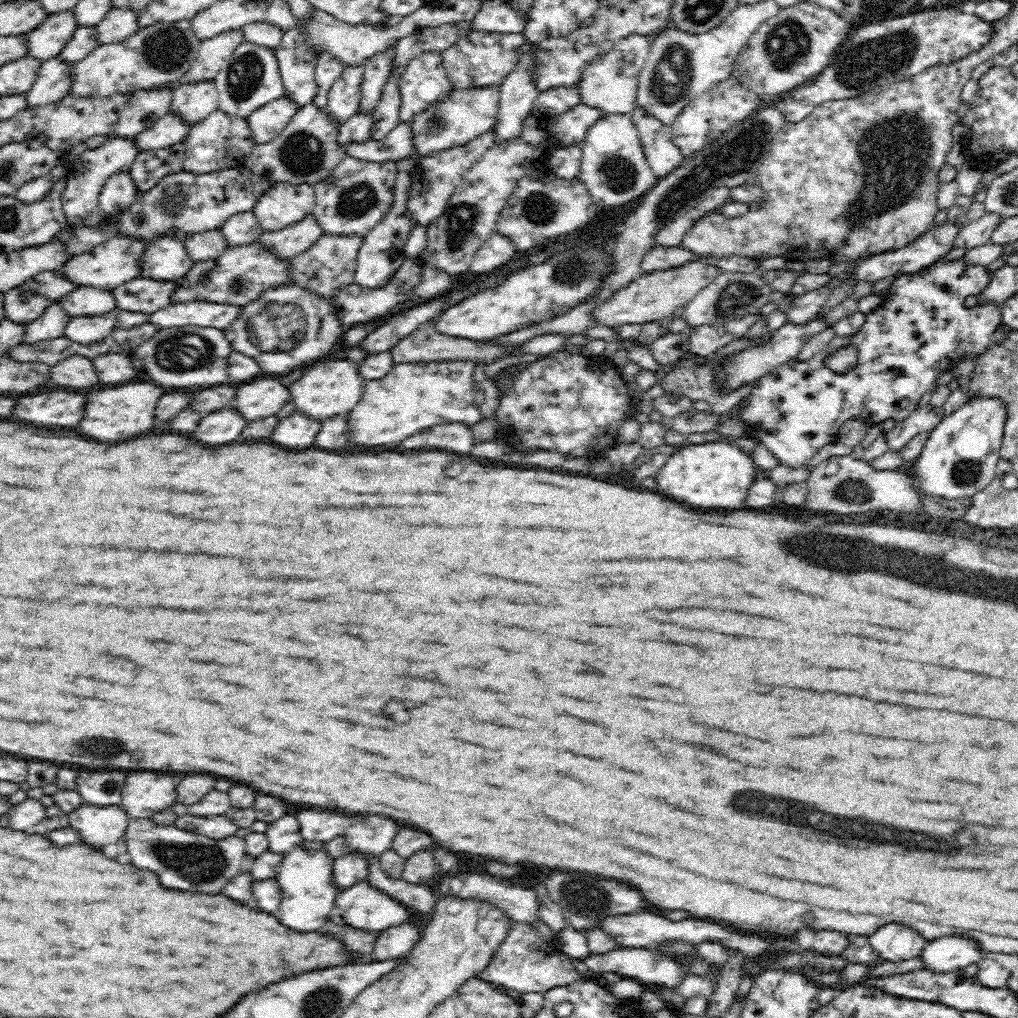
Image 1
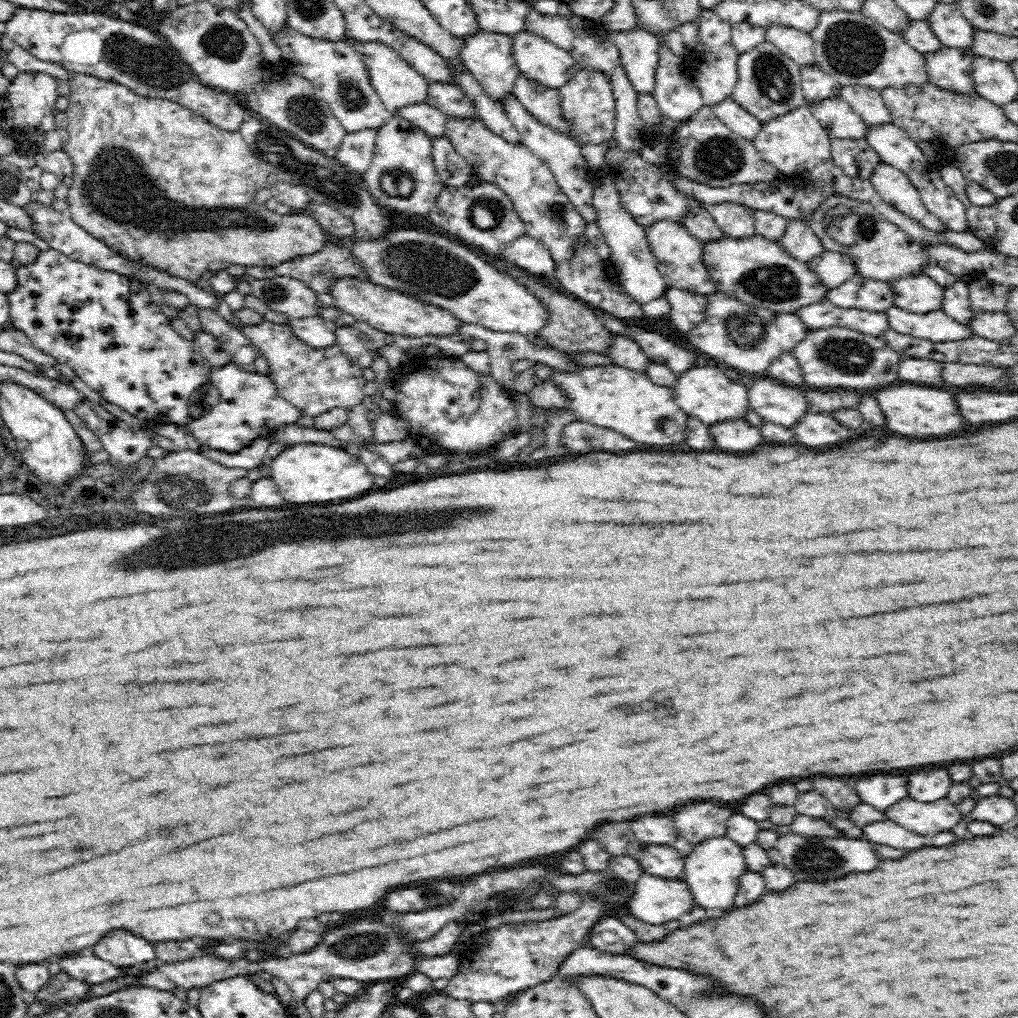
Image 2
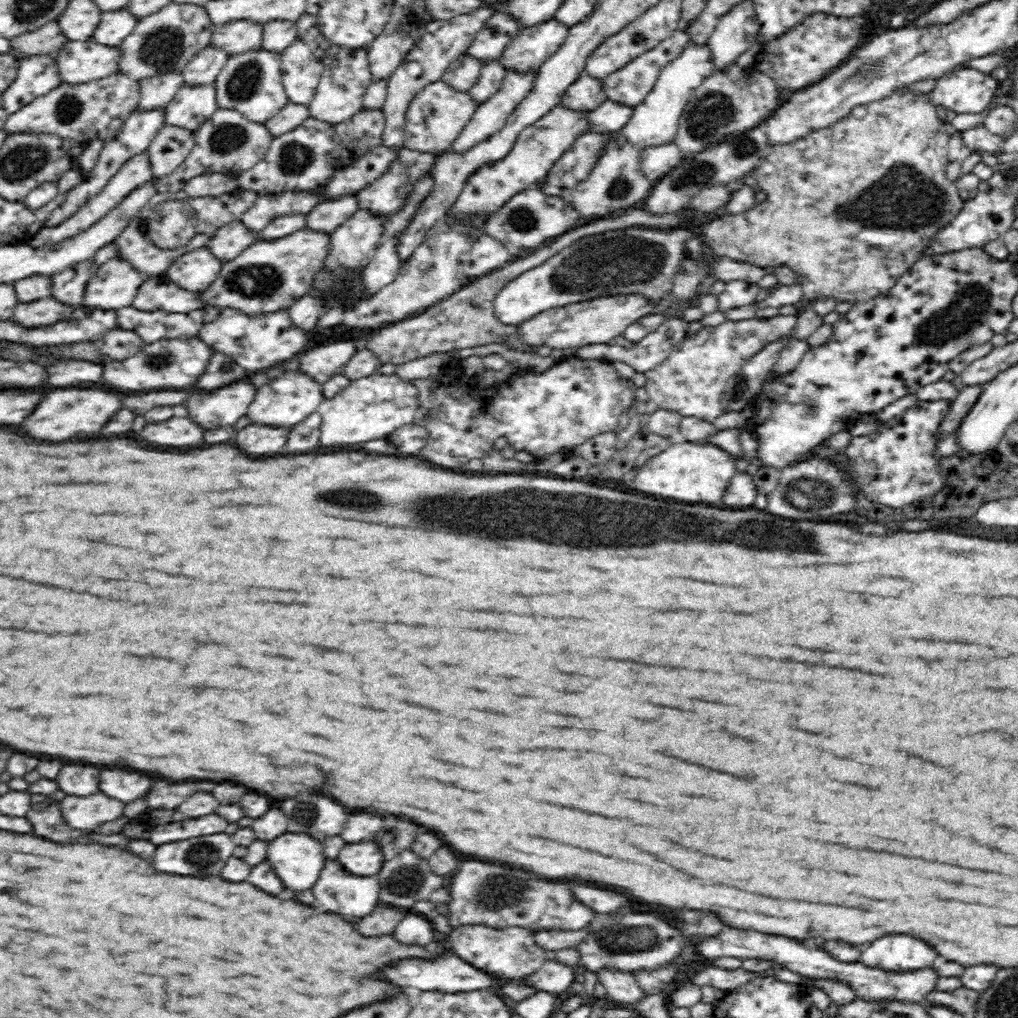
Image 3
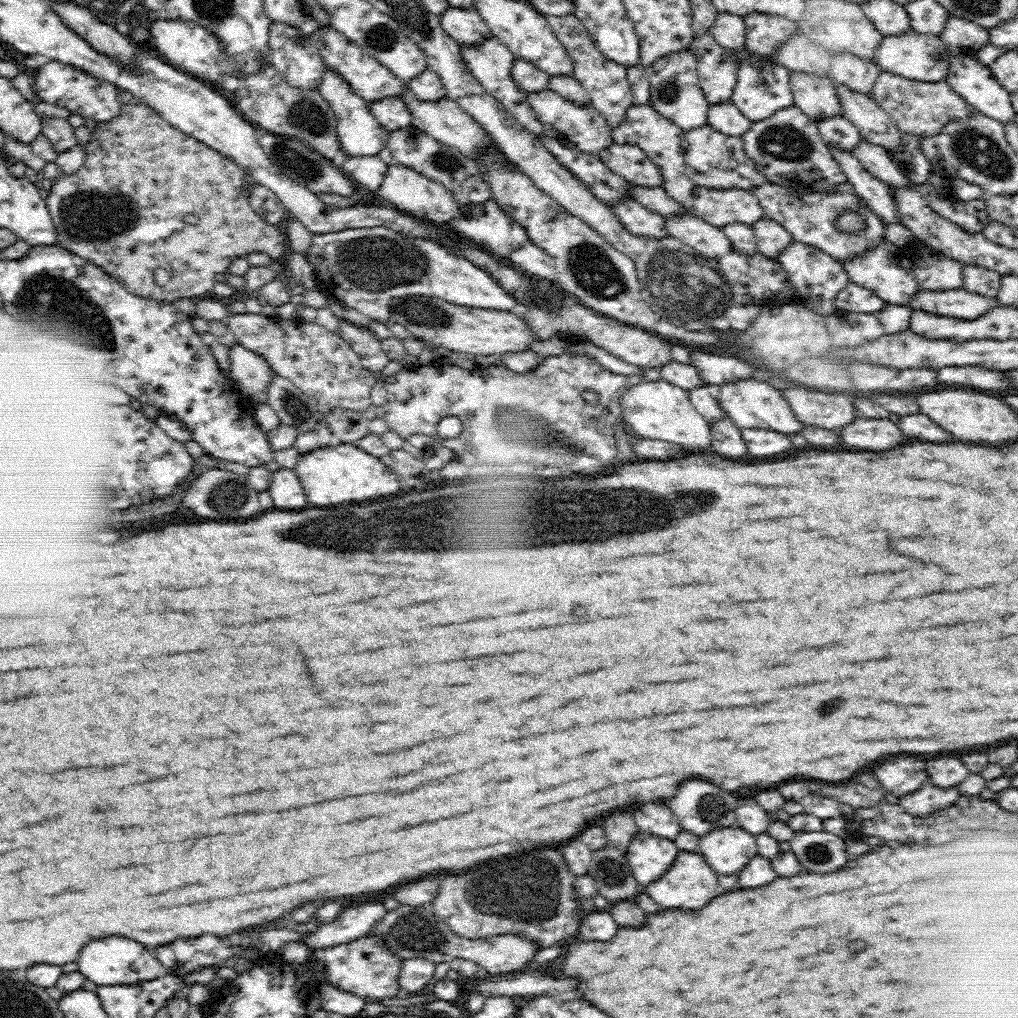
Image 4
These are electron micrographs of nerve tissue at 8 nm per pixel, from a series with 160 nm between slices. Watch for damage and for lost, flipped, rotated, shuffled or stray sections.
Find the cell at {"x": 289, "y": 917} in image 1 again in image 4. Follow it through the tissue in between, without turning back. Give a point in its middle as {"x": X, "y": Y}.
{"x": 726, "y": 851}

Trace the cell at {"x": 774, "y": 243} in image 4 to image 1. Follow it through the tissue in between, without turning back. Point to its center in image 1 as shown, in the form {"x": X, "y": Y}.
{"x": 205, "y": 246}

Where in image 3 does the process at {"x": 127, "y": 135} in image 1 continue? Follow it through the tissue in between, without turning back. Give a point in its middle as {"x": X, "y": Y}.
{"x": 153, "y": 94}

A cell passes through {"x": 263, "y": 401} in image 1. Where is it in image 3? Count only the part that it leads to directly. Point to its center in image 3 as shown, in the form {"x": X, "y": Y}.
{"x": 217, "y": 409}

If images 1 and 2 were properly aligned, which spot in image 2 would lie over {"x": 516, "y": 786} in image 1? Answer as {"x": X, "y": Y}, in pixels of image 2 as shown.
{"x": 501, "y": 786}

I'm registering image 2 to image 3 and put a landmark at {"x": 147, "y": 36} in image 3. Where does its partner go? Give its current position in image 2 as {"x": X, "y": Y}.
{"x": 870, "y": 36}

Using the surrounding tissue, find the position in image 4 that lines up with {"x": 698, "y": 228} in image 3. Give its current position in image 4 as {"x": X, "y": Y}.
{"x": 319, "y": 228}

